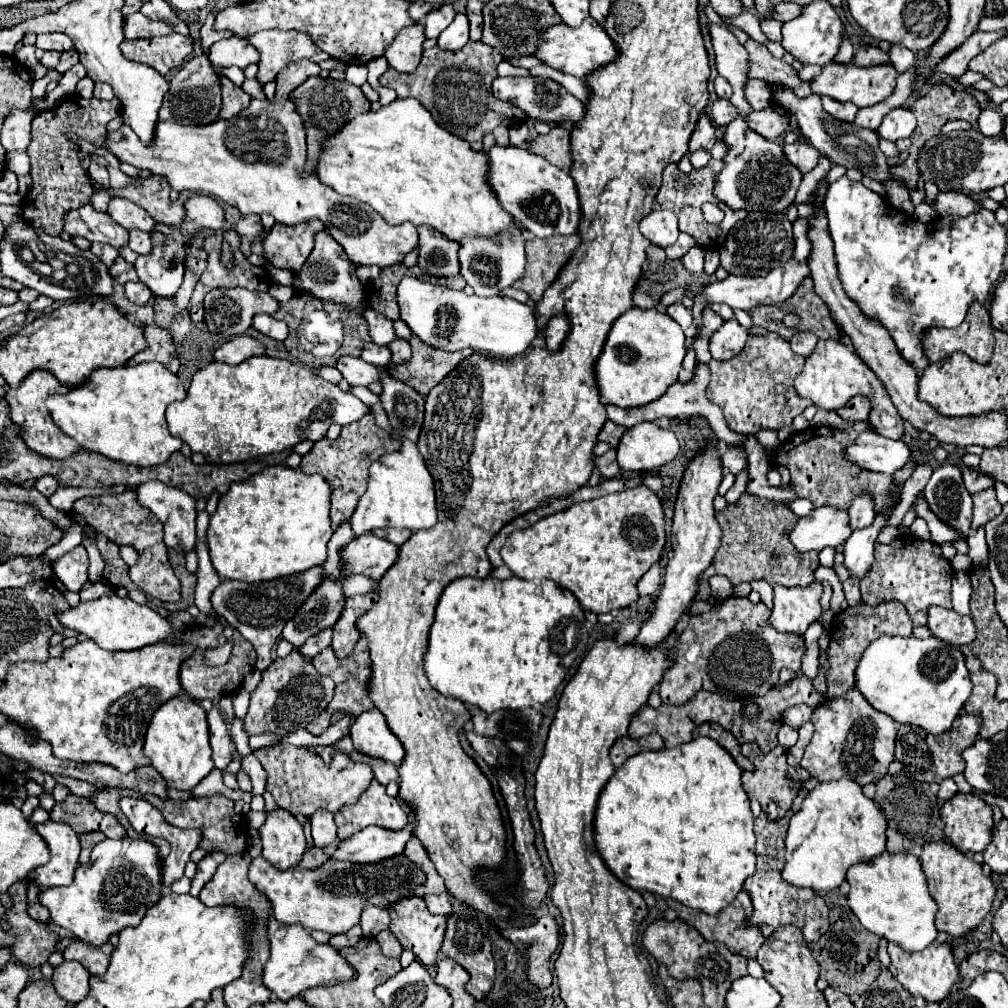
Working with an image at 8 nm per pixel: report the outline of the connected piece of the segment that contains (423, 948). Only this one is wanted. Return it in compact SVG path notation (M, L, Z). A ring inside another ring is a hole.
M424 898L400 900L390 908L390 930L402 942L404 950L416 954L416 960L424 966L434 966L446 932L446 916L434 916L428 912Z

